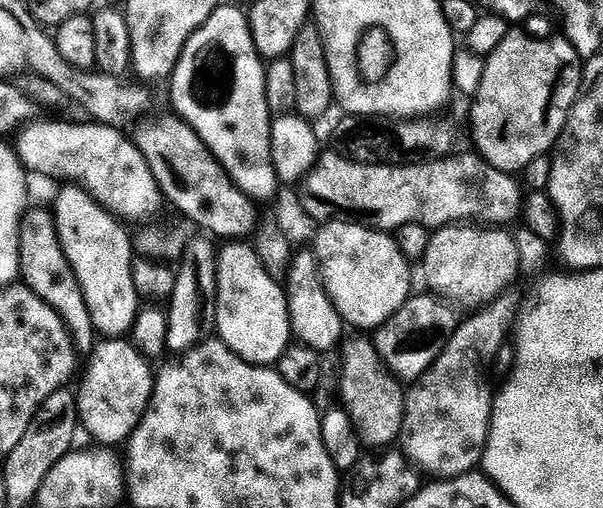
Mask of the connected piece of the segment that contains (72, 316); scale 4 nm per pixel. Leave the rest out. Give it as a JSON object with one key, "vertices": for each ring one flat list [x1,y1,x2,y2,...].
{"vertices":[[29,210,23,217,20,234,21,270,23,282,41,299,46,301,62,317,66,329,72,338,72,344,81,356,91,356,96,350,98,332,92,314,84,304,84,294,80,288,78,277,66,257,56,232,56,221,51,210]]}

